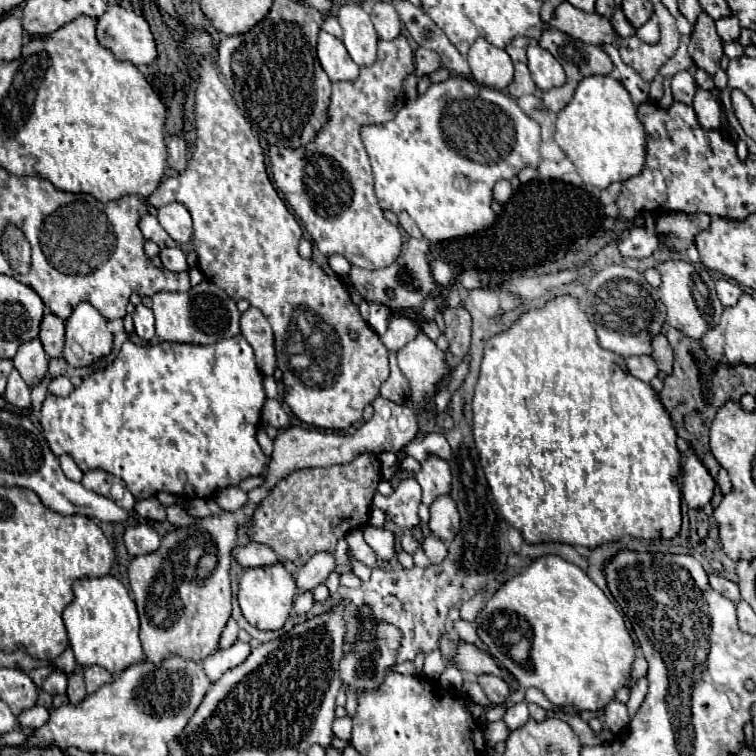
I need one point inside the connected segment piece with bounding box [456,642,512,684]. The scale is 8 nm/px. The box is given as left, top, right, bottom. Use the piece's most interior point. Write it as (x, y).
(469, 659)

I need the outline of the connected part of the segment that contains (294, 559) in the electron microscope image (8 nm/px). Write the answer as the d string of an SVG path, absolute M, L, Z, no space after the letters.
M368 452L342 466L296 470L280 480L256 508L254 518L246 526L248 536L254 542L270 546L280 558L294 566L306 564L316 552L332 554L340 538L344 538L350 530L358 530L368 524L372 498L380 480L380 460L376 454Z

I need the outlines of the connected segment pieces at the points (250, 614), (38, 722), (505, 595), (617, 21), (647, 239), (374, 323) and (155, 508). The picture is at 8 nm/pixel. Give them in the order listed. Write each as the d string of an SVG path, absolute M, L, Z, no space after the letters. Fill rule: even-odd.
M284 566L248 568L248 570L244 570L240 586L238 586L238 602L240 602L244 618L252 626L256 626L260 630L278 630L284 626L284 622L290 616L296 592L298 592L296 582L288 568L284 568Z
M34 706L30 710L24 710L22 714L18 714L18 724L22 728L32 726L32 728L40 728L44 722L48 720L48 710L42 706Z
M560 556L538 558L522 574L508 578L498 592L486 600L476 624L480 626L478 636L488 644L498 662L518 678L522 688L534 686L542 690L554 706L574 706L578 712L596 712L606 708L614 700L616 690L628 684L628 676L636 658L636 646L626 628L624 614L608 600L608 596L582 568ZM526 642L530 642L530 652L524 668L514 660L512 648Z
M616 8L616 10L614 10L614 14L612 14L610 22L612 22L614 32L616 32L620 38L626 38L626 36L632 36L632 34L634 34L634 28L630 26L630 22L626 20L626 16L622 14L622 10L620 10L620 8Z
M632 228L630 236L620 240L620 252L630 258L646 258L658 250L658 244L660 242L654 232L648 232L646 228Z
M372 302L370 304L370 316L368 316L368 324L378 332L378 334L384 334L388 330L388 308L378 304L378 302Z
M156 496L146 498L146 500L138 500L134 506L136 514L146 518L146 520L154 520L154 522L164 522L166 520L166 508L160 504L160 500Z

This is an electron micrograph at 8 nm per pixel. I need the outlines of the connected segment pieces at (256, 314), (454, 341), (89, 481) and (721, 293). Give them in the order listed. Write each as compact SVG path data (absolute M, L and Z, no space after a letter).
M250 306L240 316L240 330L242 330L242 336L246 338L246 342L254 348L256 362L258 362L258 368L262 370L262 374L272 376L272 372L276 370L274 336L272 336L272 328L270 328L268 320L264 318L264 314L258 308Z
M460 304L458 308L446 308L444 310L444 322L446 322L446 336L450 342L450 348L446 352L448 364L454 368L460 364L464 354L470 348L470 328L472 328L472 316L468 314L466 306Z
M86 470L84 478L82 478L82 486L86 490L92 490L92 492L106 496L106 498L112 498L114 484L122 484L122 482L106 470Z
M718 278L716 280L716 292L718 292L718 298L724 306L734 306L742 294L742 288L736 282L730 282L726 278Z

